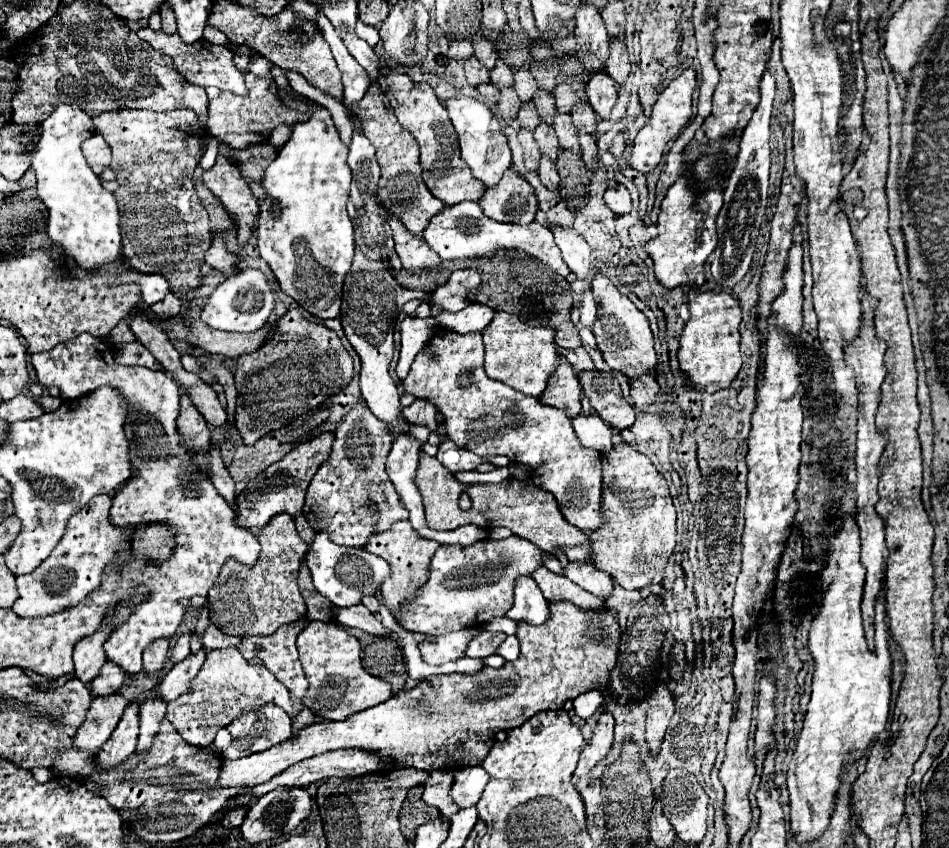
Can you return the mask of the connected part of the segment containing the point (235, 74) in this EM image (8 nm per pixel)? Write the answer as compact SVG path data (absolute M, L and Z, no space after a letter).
M138 28L138 36L142 40L146 40L150 46L154 46L156 50L160 50L162 54L172 56L176 70L188 80L188 84L196 84L196 86L216 86L220 90L230 90L234 94L244 94L246 92L246 84L244 84L244 74L234 66L232 62L232 52L226 46L218 46L212 44L208 40L198 40L196 44L186 44L180 40L178 32L174 34L166 34L162 30L152 30L152 28Z

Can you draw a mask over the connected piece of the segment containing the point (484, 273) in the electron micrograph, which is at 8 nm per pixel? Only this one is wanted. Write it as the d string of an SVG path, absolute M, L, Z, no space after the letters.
M500 248L500 252L494 252L492 256L478 256L476 260L442 260L436 272L404 272L404 268L400 272L396 272L394 268L390 270L394 272L394 278L404 288L432 294L440 284L448 282L450 270L458 270L458 268L472 268L482 276L482 284L476 290L468 292L470 302L486 304L496 312L502 310L502 312L516 314L520 316L520 320L532 326L546 326L546 328L552 326L552 330L556 332L554 340L560 348L576 350L582 346L580 334L570 320L570 308L574 304L574 292L570 284L566 282L566 278L552 272L546 264L542 264L534 256L528 256L526 252Z

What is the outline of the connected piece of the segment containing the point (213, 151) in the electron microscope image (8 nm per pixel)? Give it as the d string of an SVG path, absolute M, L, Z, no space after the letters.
M213 139L209 142L199 164L202 168L211 168L214 165L218 155L219 144L220 141L218 139Z

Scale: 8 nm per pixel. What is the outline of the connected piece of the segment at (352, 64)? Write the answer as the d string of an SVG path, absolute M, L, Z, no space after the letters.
M322 10L316 16L316 26L324 34L326 42L330 44L332 54L334 54L334 58L338 62L340 72L342 72L342 82L344 82L344 100L342 102L350 112L350 106L354 102L358 102L366 94L372 80L368 80L368 74L364 72L364 68L360 68L360 64L356 64L356 60L350 56L350 52L344 46L342 38L338 36L338 32L334 30L334 26L330 24L330 20L324 16Z

